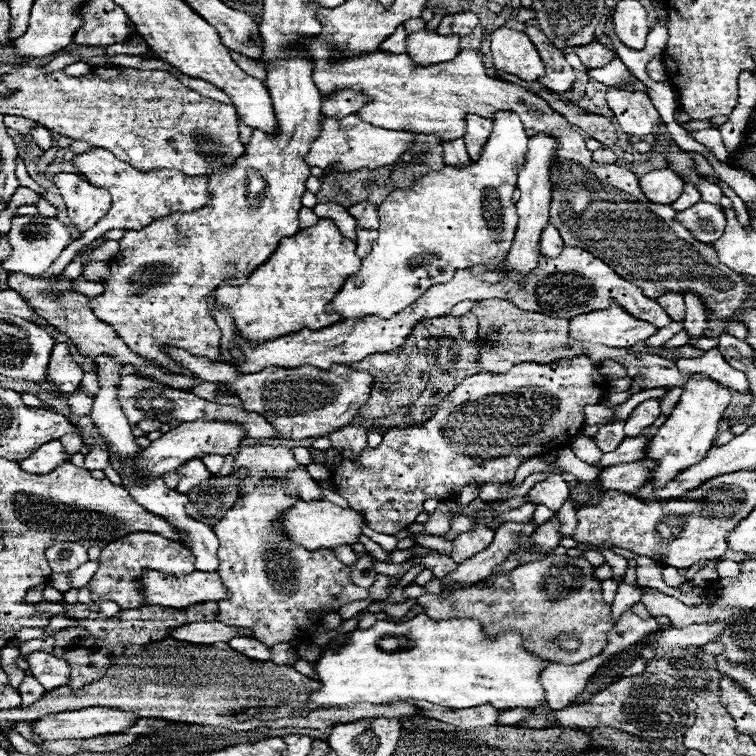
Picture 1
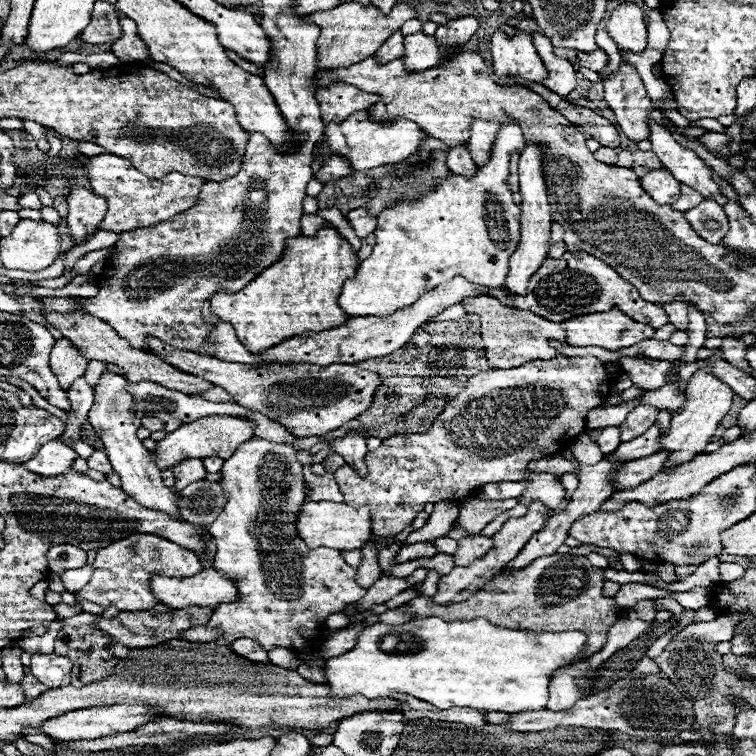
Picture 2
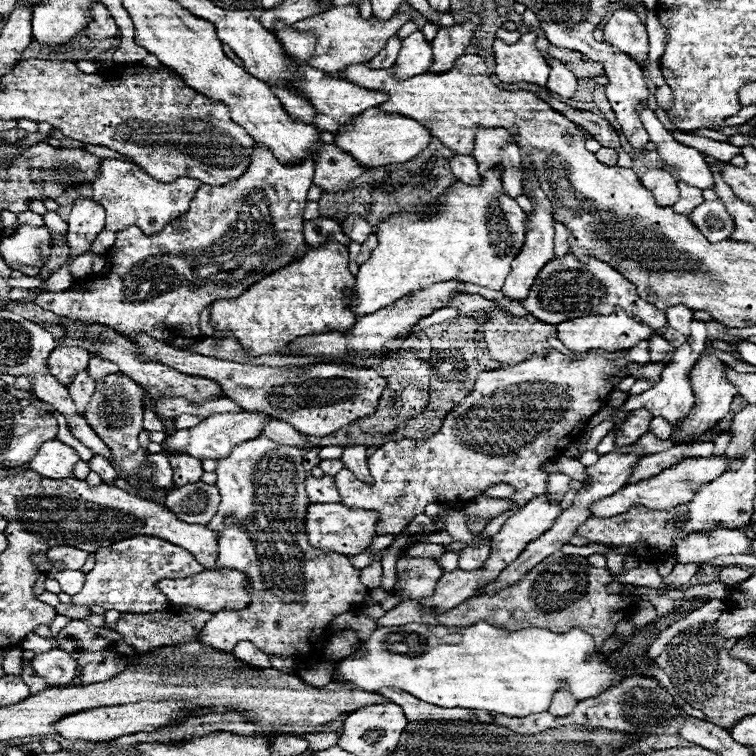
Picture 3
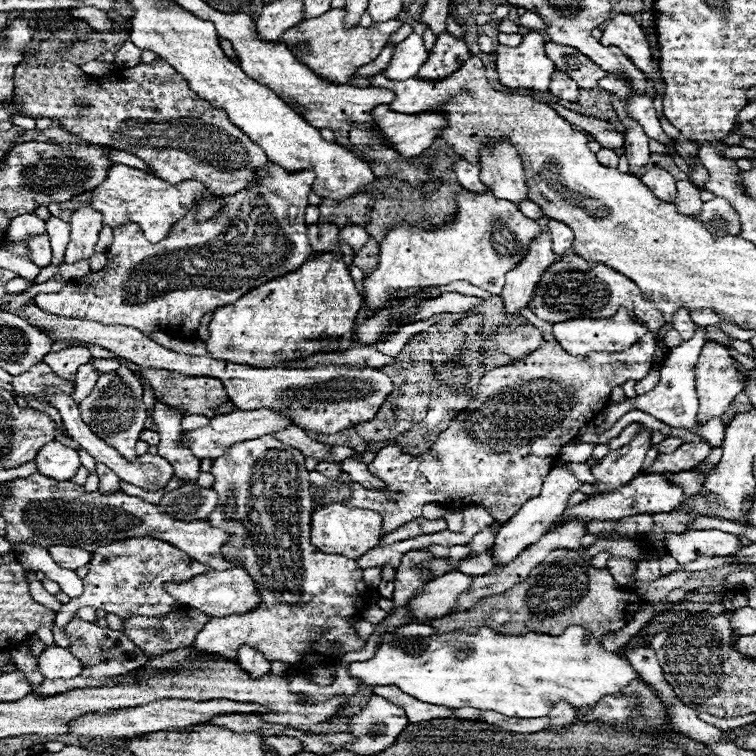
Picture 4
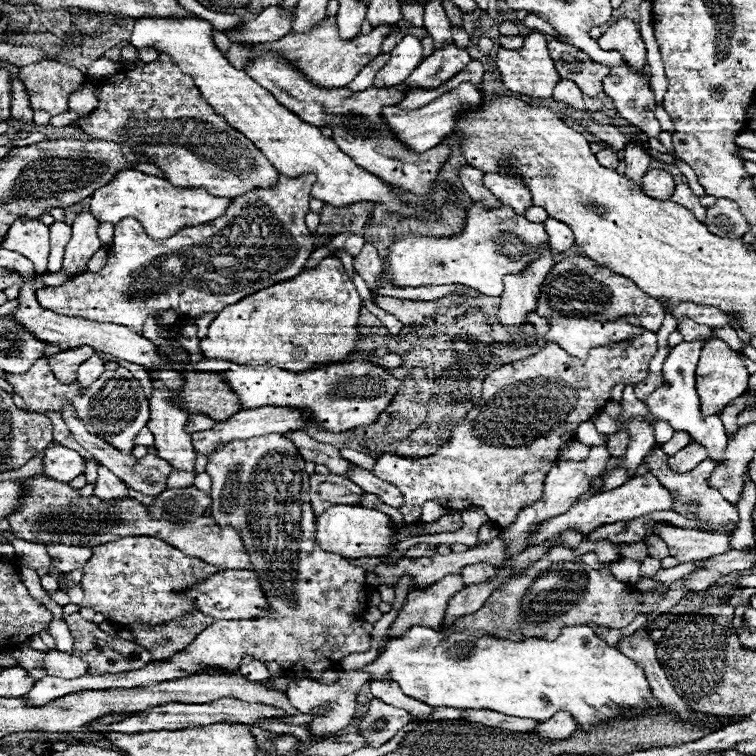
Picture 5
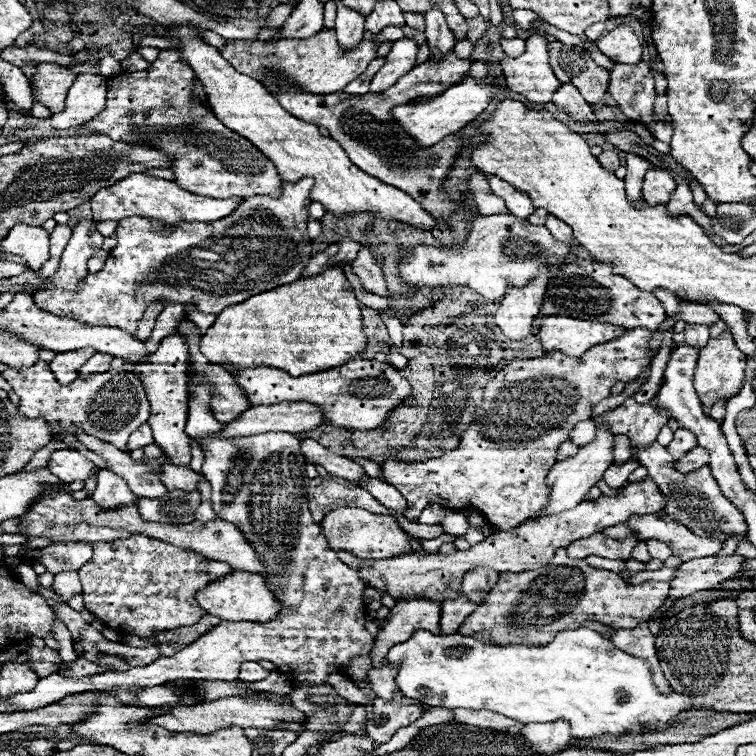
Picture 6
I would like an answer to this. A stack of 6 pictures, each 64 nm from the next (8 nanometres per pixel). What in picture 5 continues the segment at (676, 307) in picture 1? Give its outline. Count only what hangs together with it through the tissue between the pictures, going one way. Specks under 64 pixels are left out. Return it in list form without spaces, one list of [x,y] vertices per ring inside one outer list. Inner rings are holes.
[[[680,320],[678,332],[684,336],[686,342],[694,342],[694,340],[706,342],[710,338],[710,334],[712,334],[712,328],[702,326],[702,324],[694,324],[692,320]]]

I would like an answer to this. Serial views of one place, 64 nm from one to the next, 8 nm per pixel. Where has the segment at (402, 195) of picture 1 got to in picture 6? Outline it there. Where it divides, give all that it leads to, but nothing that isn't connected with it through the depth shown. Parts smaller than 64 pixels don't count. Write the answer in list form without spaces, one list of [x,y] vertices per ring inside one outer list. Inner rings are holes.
[[[512,214],[476,216],[474,228],[464,246],[416,246],[412,250],[402,250],[400,278],[408,284],[468,286],[488,300],[502,300],[506,288],[528,286],[538,276],[542,264],[548,264],[548,268],[554,264],[568,264],[572,250],[574,242],[560,242],[544,226],[532,226]]]

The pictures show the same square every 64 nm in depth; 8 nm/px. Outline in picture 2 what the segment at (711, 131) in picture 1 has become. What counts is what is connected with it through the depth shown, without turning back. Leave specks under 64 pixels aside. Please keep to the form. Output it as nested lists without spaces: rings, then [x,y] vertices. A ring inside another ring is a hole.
[[[708,132],[708,134],[704,134],[704,136],[700,136],[698,140],[702,140],[708,148],[720,148],[720,146],[724,146],[724,144],[728,144],[728,136],[726,134],[718,134],[718,132]]]

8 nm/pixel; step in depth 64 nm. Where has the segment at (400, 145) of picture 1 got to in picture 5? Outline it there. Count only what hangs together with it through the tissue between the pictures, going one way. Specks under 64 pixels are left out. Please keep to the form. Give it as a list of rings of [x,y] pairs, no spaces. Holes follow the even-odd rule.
[[[462,82],[458,88],[446,92],[444,96],[440,96],[438,100],[422,106],[422,108],[416,108],[416,110],[400,110],[398,106],[386,106],[384,108],[384,116],[390,124],[390,128],[394,128],[394,134],[408,146],[408,148],[416,148],[418,152],[426,152],[430,150],[432,146],[436,146],[442,138],[450,136],[450,132],[454,132],[454,122],[458,116],[462,116],[464,112],[472,110],[472,108],[478,108],[482,104],[482,90],[476,88],[474,84],[470,82]]]

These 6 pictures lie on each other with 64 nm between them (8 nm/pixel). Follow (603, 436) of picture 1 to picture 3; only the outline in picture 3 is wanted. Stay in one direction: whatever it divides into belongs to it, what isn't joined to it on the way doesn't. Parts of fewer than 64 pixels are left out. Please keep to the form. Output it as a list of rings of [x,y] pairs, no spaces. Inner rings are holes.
[[[610,431],[598,444],[598,446],[596,447],[596,452],[598,452],[600,456],[604,456],[604,454],[612,452],[612,450],[614,450],[616,447],[615,435],[612,434],[612,431]]]

